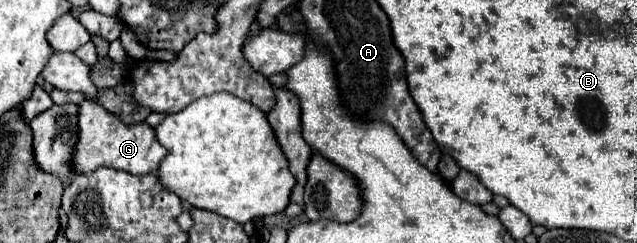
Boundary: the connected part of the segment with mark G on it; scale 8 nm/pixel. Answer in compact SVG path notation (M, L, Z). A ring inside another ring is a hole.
M89 99L79 103L77 129L79 141L73 151L71 169L79 175L89 175L99 167L111 167L117 171L127 171L131 175L155 173L163 157L163 147L159 145L159 141L155 141L155 131L147 123L123 125L119 123L119 119L111 117L111 113L103 113L103 109L99 109L99 105Z

